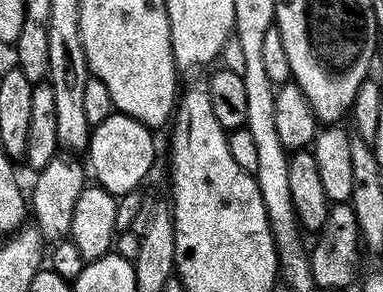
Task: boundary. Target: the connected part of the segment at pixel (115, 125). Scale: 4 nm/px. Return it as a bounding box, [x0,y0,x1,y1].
[89,114,155,198]

